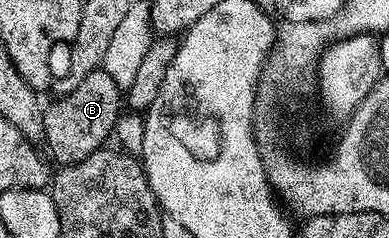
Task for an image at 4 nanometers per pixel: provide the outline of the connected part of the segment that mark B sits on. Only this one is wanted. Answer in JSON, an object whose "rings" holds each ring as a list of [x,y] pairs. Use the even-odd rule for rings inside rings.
{"rings":[[[98,70],[87,74],[75,90],[58,95],[58,100],[46,107],[43,126],[45,127],[44,143],[49,144],[48,155],[58,165],[83,162],[91,154],[95,154],[100,148],[106,147],[109,135],[117,124],[117,115],[123,108],[123,90],[116,84],[115,79],[104,70]]]}

